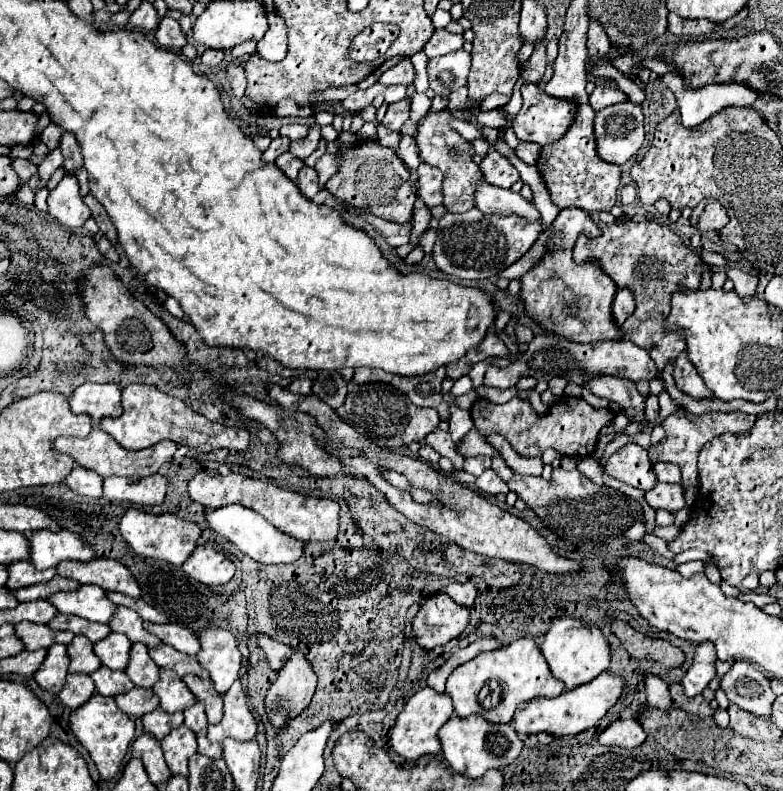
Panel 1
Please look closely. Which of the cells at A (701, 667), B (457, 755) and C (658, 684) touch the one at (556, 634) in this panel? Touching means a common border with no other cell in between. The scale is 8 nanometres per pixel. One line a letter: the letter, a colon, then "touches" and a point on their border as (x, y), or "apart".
A: apart
B: apart
C: apart

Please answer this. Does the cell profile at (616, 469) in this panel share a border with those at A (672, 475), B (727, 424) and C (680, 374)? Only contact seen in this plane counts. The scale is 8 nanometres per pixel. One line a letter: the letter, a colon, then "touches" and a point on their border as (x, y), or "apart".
A: touches (654, 473)
B: touches (649, 458)
C: apart

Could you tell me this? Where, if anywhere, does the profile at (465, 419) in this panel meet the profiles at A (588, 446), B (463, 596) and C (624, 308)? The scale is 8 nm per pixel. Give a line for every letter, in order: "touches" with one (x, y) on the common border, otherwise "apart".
A: touches (472, 417)
B: apart
C: apart

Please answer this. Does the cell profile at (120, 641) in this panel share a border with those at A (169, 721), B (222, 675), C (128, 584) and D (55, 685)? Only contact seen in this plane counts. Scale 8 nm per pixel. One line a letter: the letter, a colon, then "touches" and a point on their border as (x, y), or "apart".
A: apart
B: apart
C: apart
D: apart

